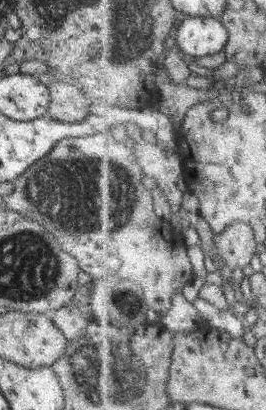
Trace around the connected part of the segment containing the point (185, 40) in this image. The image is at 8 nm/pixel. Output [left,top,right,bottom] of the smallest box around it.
[174,16,229,57]

